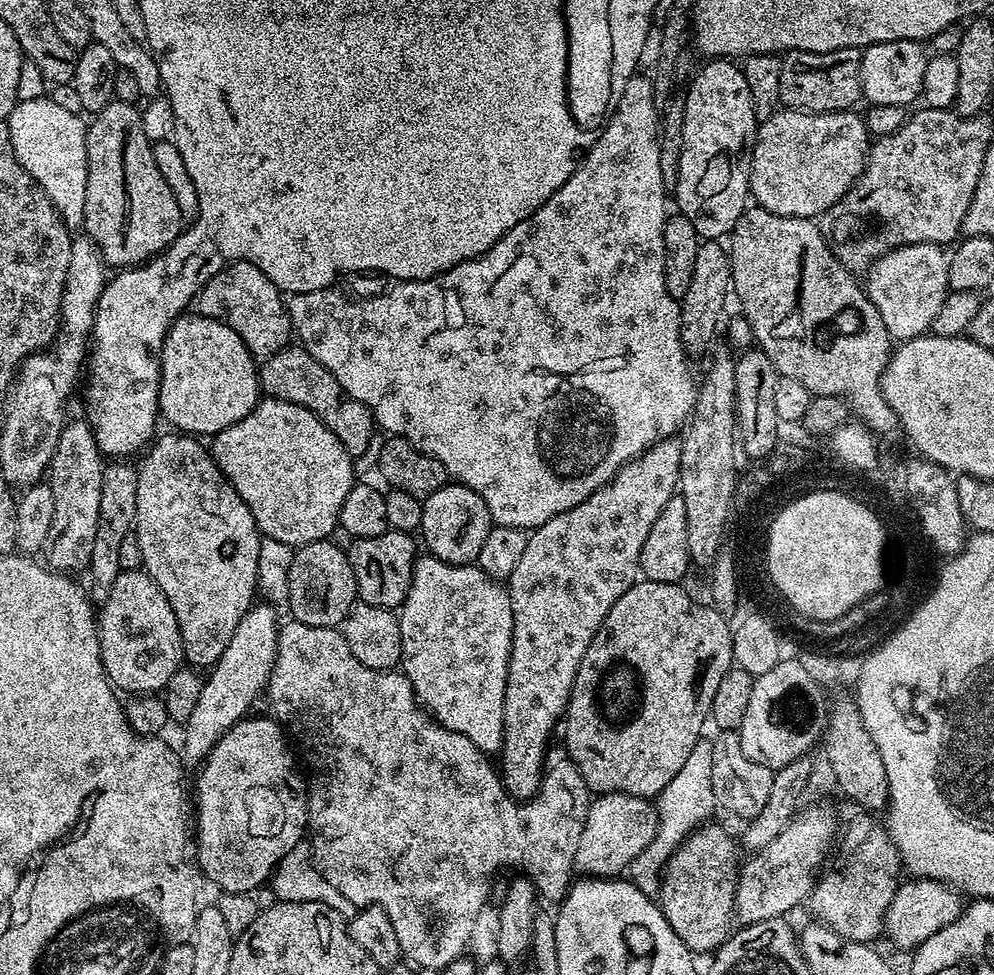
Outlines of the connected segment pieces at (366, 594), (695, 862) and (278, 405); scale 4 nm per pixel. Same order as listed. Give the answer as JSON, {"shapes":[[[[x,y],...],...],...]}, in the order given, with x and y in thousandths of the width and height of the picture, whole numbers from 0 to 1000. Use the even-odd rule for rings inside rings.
{"shapes":[[[[388,545],[376,552],[355,553],[354,561],[349,563],[350,575],[356,585],[356,597],[358,598],[358,610],[363,616],[372,622],[384,622],[385,624],[401,625],[407,613],[412,609],[416,581],[421,573],[419,566],[420,555],[409,546]]],[[[713,843],[699,849],[672,882],[664,901],[664,932],[678,958],[686,962],[697,978],[719,977],[732,963],[737,951],[735,948],[738,948],[740,902],[746,889],[745,871],[741,858],[736,858],[726,846],[720,844]]],[[[263,409],[262,413],[256,416],[256,421],[252,421],[252,425],[247,425],[247,429],[243,429],[243,433],[235,433],[235,437],[227,437],[227,441],[218,443],[216,447],[212,448],[211,463],[225,489],[233,495],[235,503],[239,503],[239,507],[243,511],[243,515],[247,515],[252,527],[256,527],[256,535],[262,544],[263,551],[288,556],[295,560],[329,554],[333,551],[334,546],[342,536],[344,515],[348,515],[348,507],[352,507],[355,496],[360,492],[357,482],[354,481],[356,470],[346,461],[344,453],[340,453],[340,449],[316,424],[291,410]]]]}

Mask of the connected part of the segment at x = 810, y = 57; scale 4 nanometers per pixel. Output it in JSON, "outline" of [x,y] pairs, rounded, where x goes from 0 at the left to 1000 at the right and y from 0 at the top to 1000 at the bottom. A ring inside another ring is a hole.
{"outline":[[[864,49],[834,53],[790,53],[787,57],[785,105],[798,115],[847,115],[866,102]]]}

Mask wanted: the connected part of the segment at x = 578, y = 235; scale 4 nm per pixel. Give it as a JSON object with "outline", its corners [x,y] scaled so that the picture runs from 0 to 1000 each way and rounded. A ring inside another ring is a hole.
{"outline":[[[652,76],[636,78],[634,84],[630,84],[630,92],[626,92],[626,101],[622,101],[620,112],[616,114],[611,127],[605,131],[604,141],[598,146],[598,150],[588,157],[588,163],[577,174],[574,183],[540,217],[533,219],[533,224],[521,228],[521,232],[517,232],[517,236],[513,236],[493,256],[489,256],[483,263],[478,263],[476,267],[470,267],[456,275],[446,276],[431,287],[408,287],[395,290],[393,292],[395,295],[391,299],[386,299],[383,304],[370,304],[367,308],[349,308],[344,301],[338,299],[337,294],[321,295],[315,299],[299,299],[289,305],[290,324],[294,327],[295,342],[300,346],[304,356],[312,363],[316,363],[316,367],[320,367],[320,371],[324,371],[324,375],[328,375],[328,379],[332,379],[332,384],[336,384],[336,388],[340,388],[340,396],[344,396],[344,400],[348,400],[348,404],[352,404],[352,408],[364,412],[364,416],[371,418],[374,422],[375,432],[381,438],[383,435],[390,442],[391,448],[402,447],[413,453],[421,462],[425,462],[425,466],[429,466],[433,470],[441,470],[441,474],[445,474],[445,478],[458,495],[468,496],[473,503],[477,503],[477,507],[481,507],[485,511],[485,515],[489,515],[489,523],[493,523],[496,534],[502,539],[538,544],[549,535],[553,535],[553,531],[581,519],[581,515],[590,515],[590,511],[594,511],[594,507],[598,507],[598,503],[614,495],[618,486],[622,486],[622,482],[628,476],[633,476],[639,468],[645,468],[655,455],[679,448],[689,438],[692,428],[696,425],[696,418],[700,415],[702,390],[701,387],[696,387],[696,382],[692,378],[694,365],[686,355],[684,309],[676,305],[674,297],[670,297],[670,285],[668,284],[668,227],[670,225],[668,200],[670,200],[670,194],[663,166],[664,138],[665,132],[662,130],[662,114],[658,107],[656,79]]]}

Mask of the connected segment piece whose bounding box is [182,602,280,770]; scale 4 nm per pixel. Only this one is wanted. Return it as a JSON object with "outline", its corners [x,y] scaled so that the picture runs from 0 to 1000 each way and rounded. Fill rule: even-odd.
{"outline":[[[269,617],[255,618],[243,638],[239,638],[239,646],[235,646],[227,667],[223,667],[223,675],[212,682],[203,704],[203,712],[199,712],[199,721],[195,723],[191,736],[187,736],[183,744],[183,779],[193,790],[200,789],[211,769],[223,757],[223,753],[227,753],[240,738],[251,733],[254,720],[260,714],[267,713],[280,667],[282,645],[278,628],[279,625]]]}

